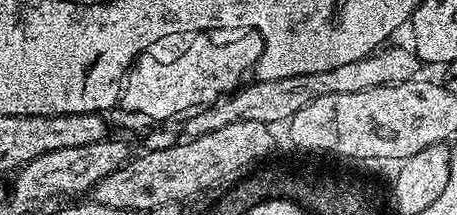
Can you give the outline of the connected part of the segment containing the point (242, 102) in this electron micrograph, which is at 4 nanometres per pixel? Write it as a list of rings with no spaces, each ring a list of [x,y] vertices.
[[[384,46],[375,52],[371,52],[366,58],[358,58],[358,62],[346,62],[346,66],[334,66],[334,70],[322,70],[318,74],[294,74],[294,78],[274,78],[273,80],[253,79],[252,84],[245,88],[237,87],[231,94],[225,95],[211,105],[207,105],[192,115],[189,115],[184,124],[184,136],[192,139],[200,137],[202,134],[213,133],[216,129],[228,126],[230,122],[262,122],[269,126],[283,125],[292,119],[302,106],[310,106],[314,98],[326,98],[326,94],[354,94],[358,90],[370,90],[371,88],[381,88],[384,84],[400,84],[403,80],[411,80],[417,75],[416,67],[418,61],[416,53],[411,47],[392,48]]]

